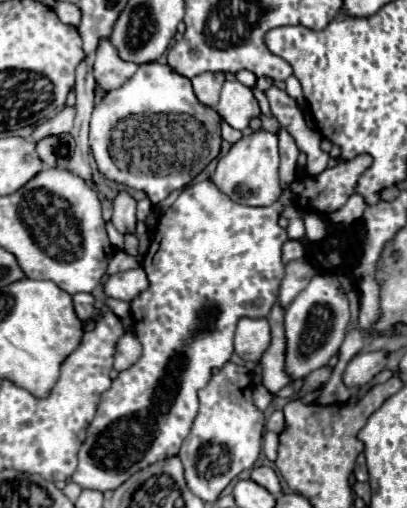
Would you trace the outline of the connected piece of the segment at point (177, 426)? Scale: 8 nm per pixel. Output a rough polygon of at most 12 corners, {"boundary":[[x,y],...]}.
{"boundary":[[213,182],[161,214],[131,302],[141,358],[101,394],[71,480],[179,452],[197,392],[285,276],[281,196]]}

